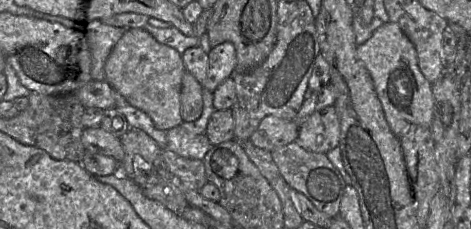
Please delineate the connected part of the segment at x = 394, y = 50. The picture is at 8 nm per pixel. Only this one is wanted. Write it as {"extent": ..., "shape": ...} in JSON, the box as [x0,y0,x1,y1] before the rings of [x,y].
{"extent":[357,21,434,138],"shape":[[[391,21],[378,27],[373,35],[357,47],[357,56],[369,71],[391,131],[399,138],[412,125],[430,128],[434,117],[432,84],[418,65],[413,43],[401,28]]]}

